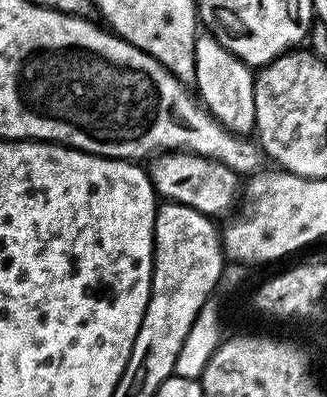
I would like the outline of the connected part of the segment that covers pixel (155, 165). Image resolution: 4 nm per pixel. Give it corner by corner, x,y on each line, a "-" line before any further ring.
178,150
159,152
150,161
149,175
156,193
164,201
182,204
212,218
230,217
241,200
240,173
234,172
232,168
213,158

